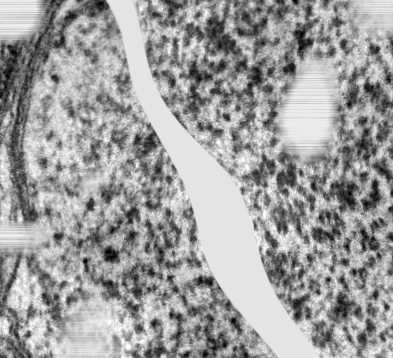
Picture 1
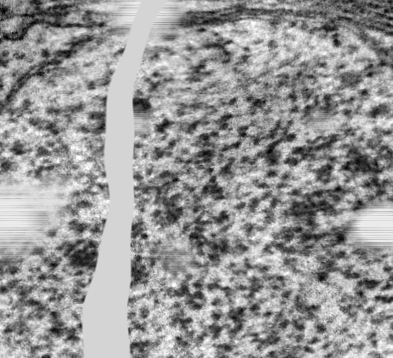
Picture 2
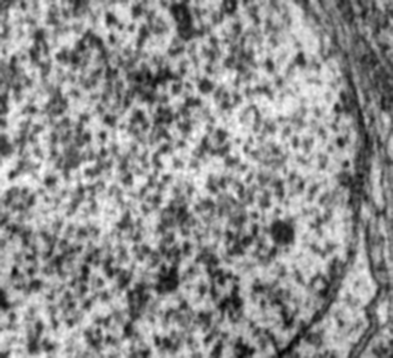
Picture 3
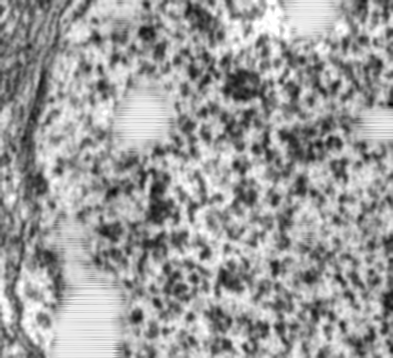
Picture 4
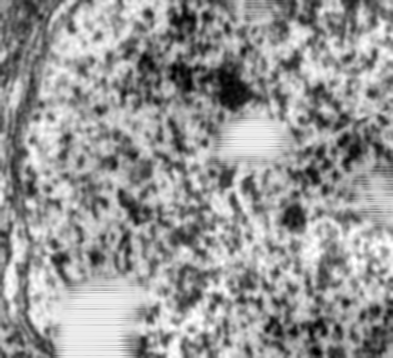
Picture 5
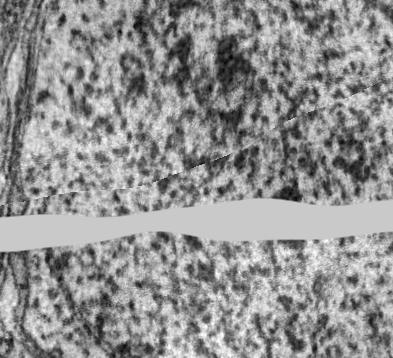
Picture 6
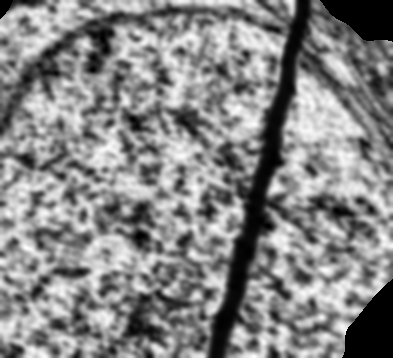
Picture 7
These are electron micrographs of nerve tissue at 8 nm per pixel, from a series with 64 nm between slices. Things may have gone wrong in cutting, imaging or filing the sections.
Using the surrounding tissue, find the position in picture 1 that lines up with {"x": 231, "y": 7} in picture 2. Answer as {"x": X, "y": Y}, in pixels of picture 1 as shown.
{"x": 8, "y": 152}

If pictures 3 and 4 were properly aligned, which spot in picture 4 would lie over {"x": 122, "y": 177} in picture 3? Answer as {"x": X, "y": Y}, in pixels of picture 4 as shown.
{"x": 270, "y": 177}

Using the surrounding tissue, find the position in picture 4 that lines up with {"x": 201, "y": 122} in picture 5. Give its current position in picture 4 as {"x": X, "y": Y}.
{"x": 212, "y": 118}

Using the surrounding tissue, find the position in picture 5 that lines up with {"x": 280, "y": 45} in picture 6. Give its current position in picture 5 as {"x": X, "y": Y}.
{"x": 282, "y": 69}

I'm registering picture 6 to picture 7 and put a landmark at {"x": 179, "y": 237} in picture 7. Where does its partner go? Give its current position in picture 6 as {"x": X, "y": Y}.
{"x": 270, "y": 170}

